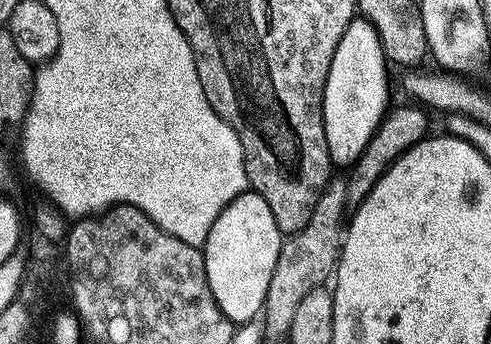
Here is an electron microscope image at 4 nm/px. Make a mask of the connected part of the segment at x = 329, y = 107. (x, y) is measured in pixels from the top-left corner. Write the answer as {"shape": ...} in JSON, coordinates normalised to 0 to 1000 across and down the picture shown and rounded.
{"shape":[[[745,58],[717,64],[713,81],[705,81],[705,105],[697,105],[697,128],[680,163],[660,282],[664,419],[686,485],[723,485],[790,340],[790,294],[798,285],[798,262],[790,253],[790,203],[794,183],[782,160],[766,84]]]}

